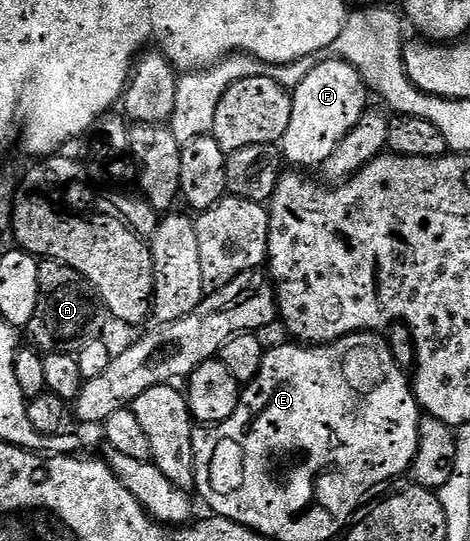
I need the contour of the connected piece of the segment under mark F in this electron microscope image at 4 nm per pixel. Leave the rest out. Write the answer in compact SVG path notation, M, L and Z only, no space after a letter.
M334 56L328 58L328 62L316 61L313 72L309 72L309 76L305 76L305 80L301 80L299 87L291 94L289 128L285 128L281 154L290 165L292 162L295 165L292 167L295 168L322 167L323 162L329 160L329 156L333 156L337 144L341 144L341 140L345 140L345 136L355 127L357 120L361 120L361 116L369 109L369 103L367 103L369 91L363 82L363 77L357 72L357 68L347 62L342 62L340 58Z

